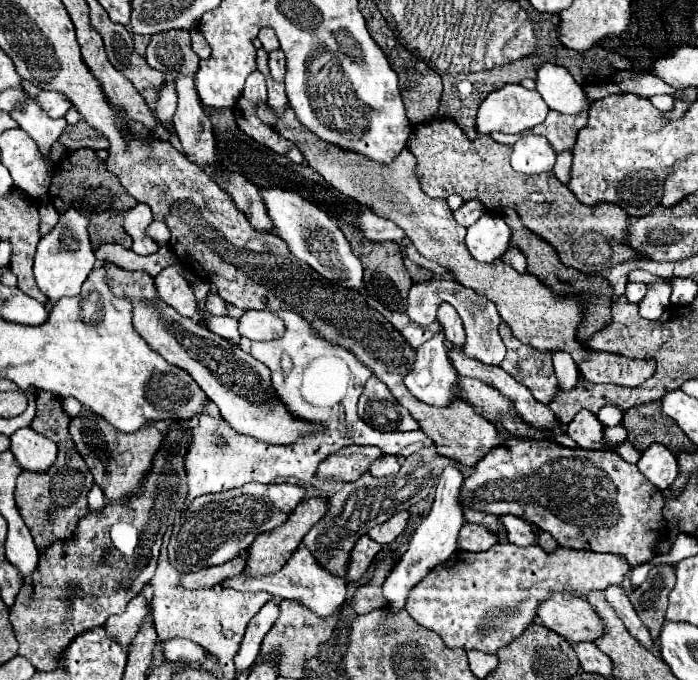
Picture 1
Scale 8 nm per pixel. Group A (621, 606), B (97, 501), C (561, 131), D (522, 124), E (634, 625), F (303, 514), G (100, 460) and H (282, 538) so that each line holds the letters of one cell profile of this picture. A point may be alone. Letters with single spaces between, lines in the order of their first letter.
A E
B
C
D
F H
G

